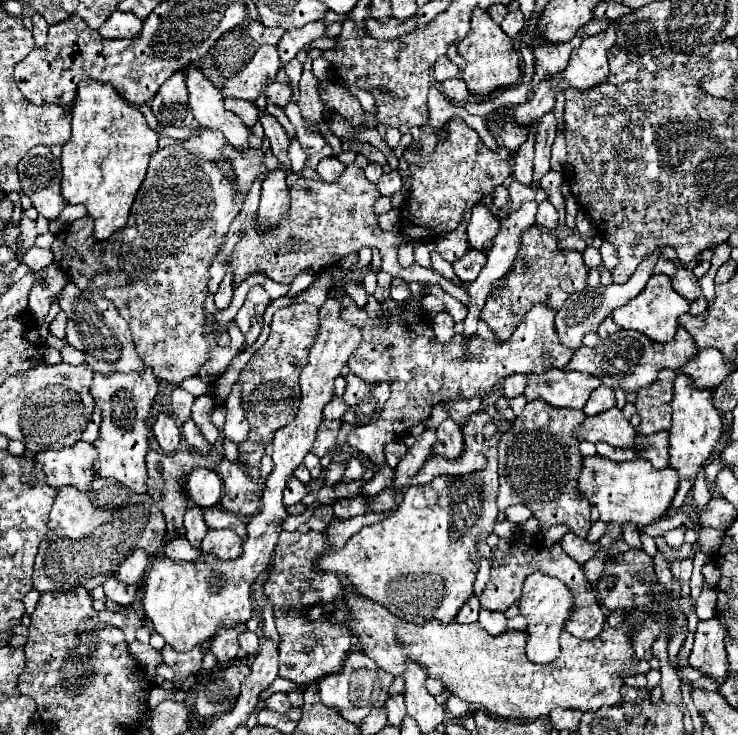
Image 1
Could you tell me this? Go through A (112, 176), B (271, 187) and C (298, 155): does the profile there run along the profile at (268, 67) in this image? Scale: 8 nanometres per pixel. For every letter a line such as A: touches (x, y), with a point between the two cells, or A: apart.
A: apart
B: apart
C: apart

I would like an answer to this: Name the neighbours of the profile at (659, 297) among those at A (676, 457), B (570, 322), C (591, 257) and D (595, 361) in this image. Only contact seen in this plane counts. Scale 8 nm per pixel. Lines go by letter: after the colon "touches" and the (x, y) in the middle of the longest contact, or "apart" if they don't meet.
A: apart
B: touches (634, 296)
C: apart
D: touches (650, 338)

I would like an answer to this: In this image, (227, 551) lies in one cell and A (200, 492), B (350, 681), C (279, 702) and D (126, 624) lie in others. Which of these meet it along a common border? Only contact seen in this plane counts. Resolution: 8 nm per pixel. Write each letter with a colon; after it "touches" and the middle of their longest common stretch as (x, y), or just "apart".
A: apart
B: apart
C: apart
D: apart

